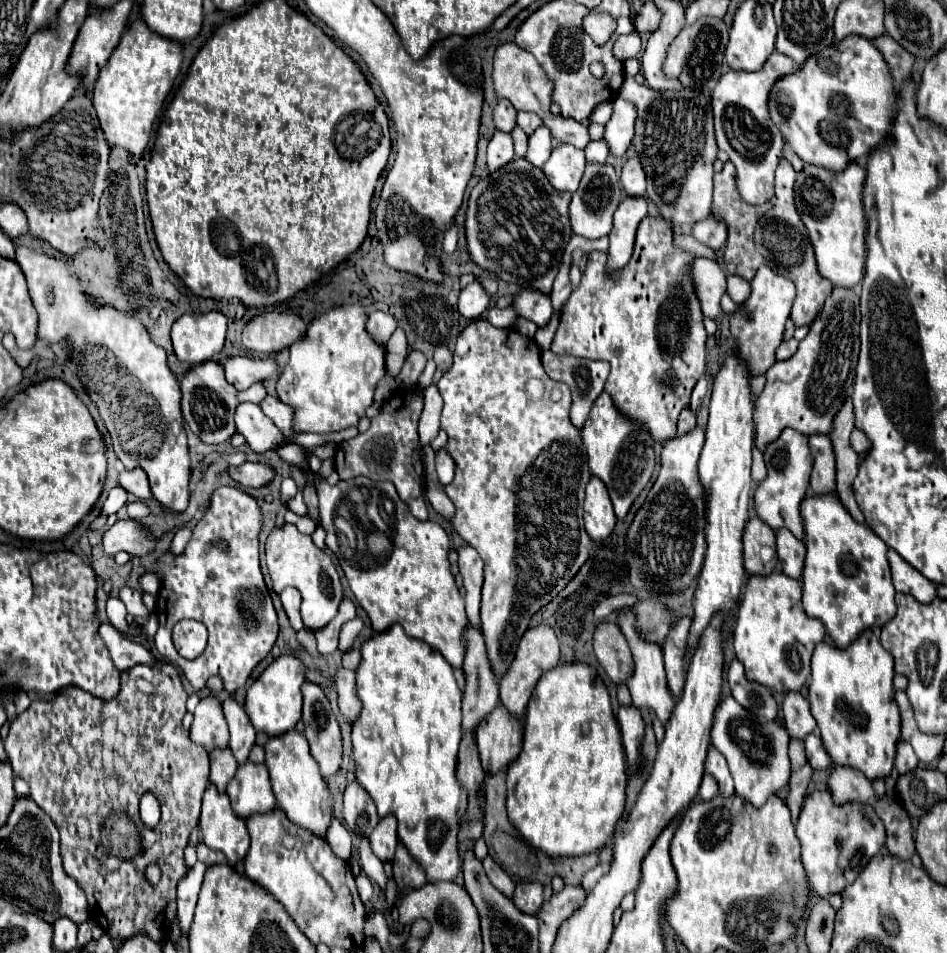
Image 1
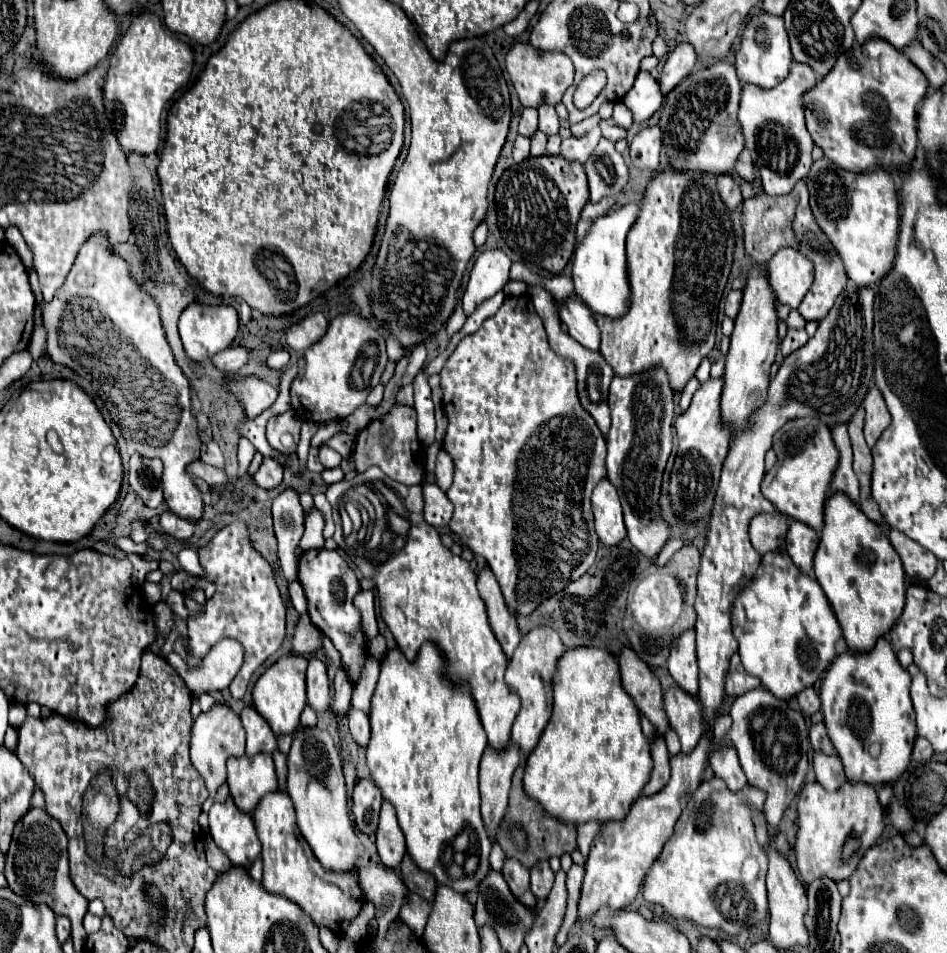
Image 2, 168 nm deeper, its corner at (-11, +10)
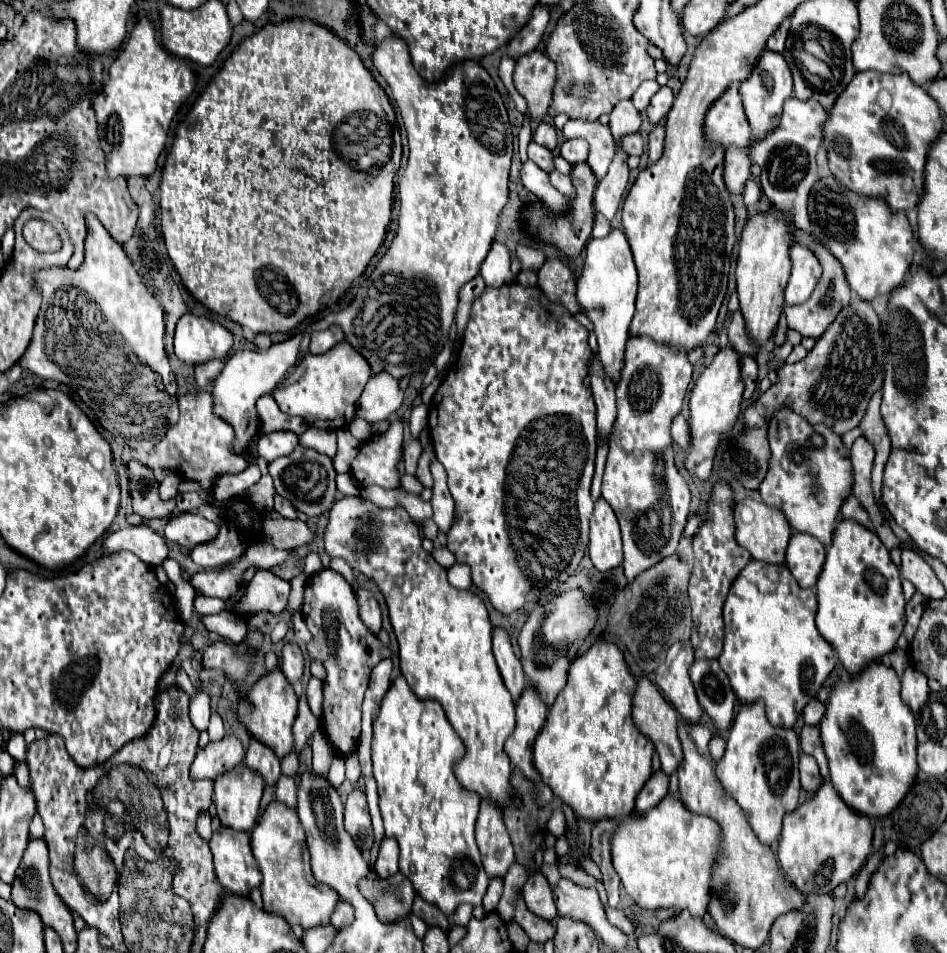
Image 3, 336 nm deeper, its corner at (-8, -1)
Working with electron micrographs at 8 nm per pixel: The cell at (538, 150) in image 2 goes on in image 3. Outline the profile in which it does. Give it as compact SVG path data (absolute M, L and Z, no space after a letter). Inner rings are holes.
M550 170L548 172L548 180L550 180L550 184L554 184L562 194L566 194L566 196L570 196L572 192L574 192L574 188L572 188L572 182L570 182L570 178L566 176L566 174L560 174L560 172L556 172L556 170Z

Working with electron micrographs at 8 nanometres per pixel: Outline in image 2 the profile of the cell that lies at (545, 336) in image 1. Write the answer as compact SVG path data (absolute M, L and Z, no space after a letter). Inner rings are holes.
M627 203L617 211L597 217L595 221L591 221L583 241L575 245L575 255L573 255L575 295L579 295L579 299L587 309L605 315L609 319L623 317L623 313L627 313L627 305L631 303L631 287L627 285L625 239L637 219L637 213L639 213L639 203Z

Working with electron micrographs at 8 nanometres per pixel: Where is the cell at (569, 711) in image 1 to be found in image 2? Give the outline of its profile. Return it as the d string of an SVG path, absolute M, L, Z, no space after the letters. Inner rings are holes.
M575 647L567 649L559 659L559 669L553 677L553 715L527 757L525 765L525 791L539 801L547 813L561 821L587 823L623 819L633 801L641 795L647 777L651 775L651 749L641 731L641 715L633 699L621 687L619 665L605 647Z

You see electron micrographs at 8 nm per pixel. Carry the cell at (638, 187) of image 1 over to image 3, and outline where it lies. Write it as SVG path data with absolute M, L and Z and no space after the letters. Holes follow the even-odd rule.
M656 126L648 134L648 158L650 158L650 162L656 162L662 156L662 148L664 148L664 126Z

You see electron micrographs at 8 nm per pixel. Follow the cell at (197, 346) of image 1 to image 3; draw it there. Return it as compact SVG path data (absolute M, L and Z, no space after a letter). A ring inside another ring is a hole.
M184 314L176 324L174 352L184 364L196 366L214 358L226 358L230 348L230 330L210 318Z

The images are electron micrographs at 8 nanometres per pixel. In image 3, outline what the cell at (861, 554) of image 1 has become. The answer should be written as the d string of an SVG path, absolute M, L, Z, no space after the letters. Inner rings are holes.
M840 520L816 590L816 626L850 674L860 672L872 660L880 660L894 650L904 626L902 580L898 566L894 566L886 546L874 532L854 520Z

